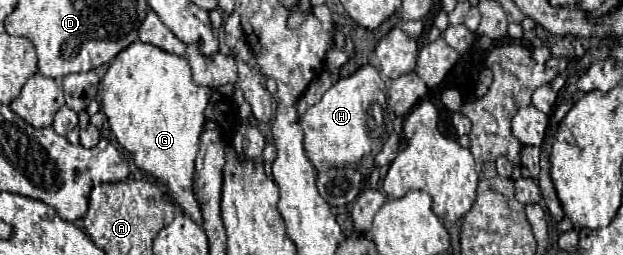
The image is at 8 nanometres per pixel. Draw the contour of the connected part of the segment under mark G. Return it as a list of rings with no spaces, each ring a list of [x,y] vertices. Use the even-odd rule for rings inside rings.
[[[134,41],[110,61],[100,93],[102,111],[118,143],[132,153],[136,167],[168,185],[174,201],[178,201],[184,213],[198,225],[204,221],[192,193],[192,175],[210,93],[212,89],[192,81],[190,63],[184,57],[142,41]]]

